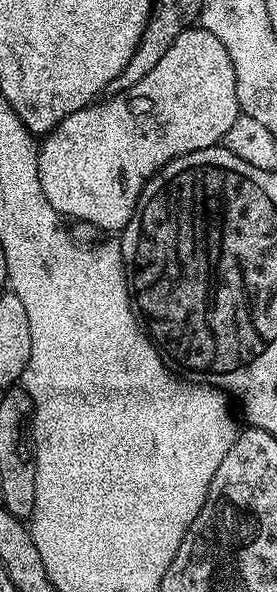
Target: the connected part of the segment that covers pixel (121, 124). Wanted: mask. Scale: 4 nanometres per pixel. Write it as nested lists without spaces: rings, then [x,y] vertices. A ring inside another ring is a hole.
[[[199,26],[178,34],[174,46],[166,50],[158,66],[154,66],[142,82],[128,89],[126,95],[112,94],[109,97],[109,100],[93,102],[66,117],[54,131],[43,137],[36,157],[42,194],[46,194],[46,202],[50,202],[61,217],[68,219],[69,216],[72,220],[93,224],[104,232],[120,234],[130,222],[151,176],[180,156],[217,147],[242,113],[236,93],[234,62],[230,62],[226,46]]]

